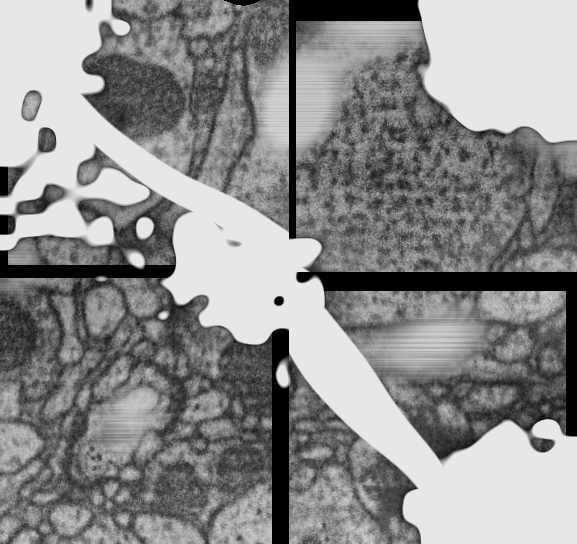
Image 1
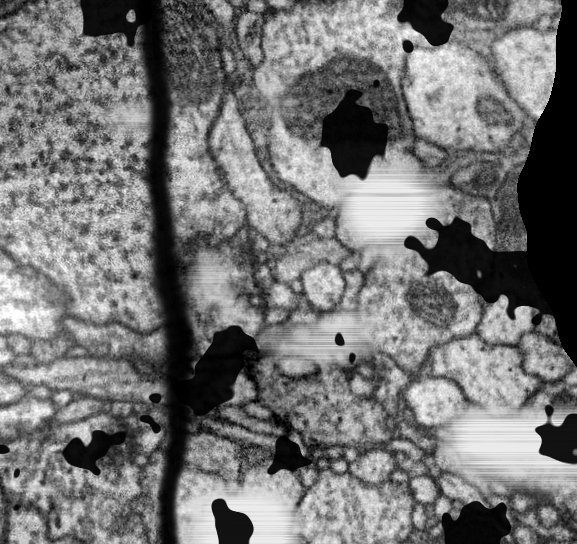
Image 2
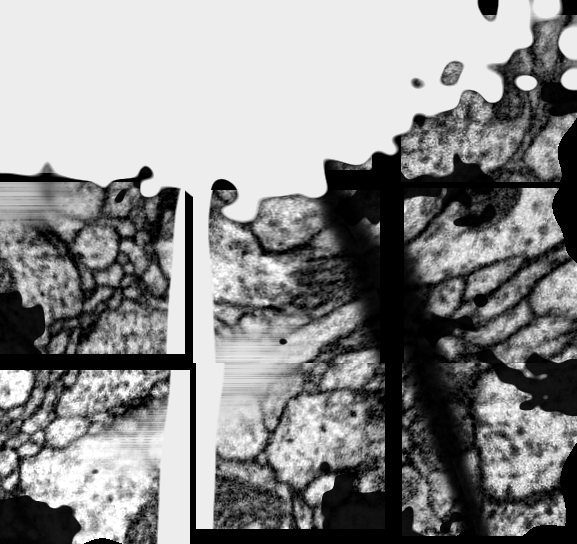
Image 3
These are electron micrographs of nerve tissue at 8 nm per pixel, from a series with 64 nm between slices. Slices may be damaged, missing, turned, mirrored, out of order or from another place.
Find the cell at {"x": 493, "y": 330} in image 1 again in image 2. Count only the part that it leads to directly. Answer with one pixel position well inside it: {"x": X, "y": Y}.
{"x": 20, "y": 345}

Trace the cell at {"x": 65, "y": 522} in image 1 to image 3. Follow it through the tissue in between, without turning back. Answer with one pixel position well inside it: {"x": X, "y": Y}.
{"x": 61, "y": 432}

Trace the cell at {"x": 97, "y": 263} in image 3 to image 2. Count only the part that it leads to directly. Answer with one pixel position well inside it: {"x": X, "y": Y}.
{"x": 323, "y": 282}

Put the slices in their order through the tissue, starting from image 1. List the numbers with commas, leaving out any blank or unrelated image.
1, 2, 3

